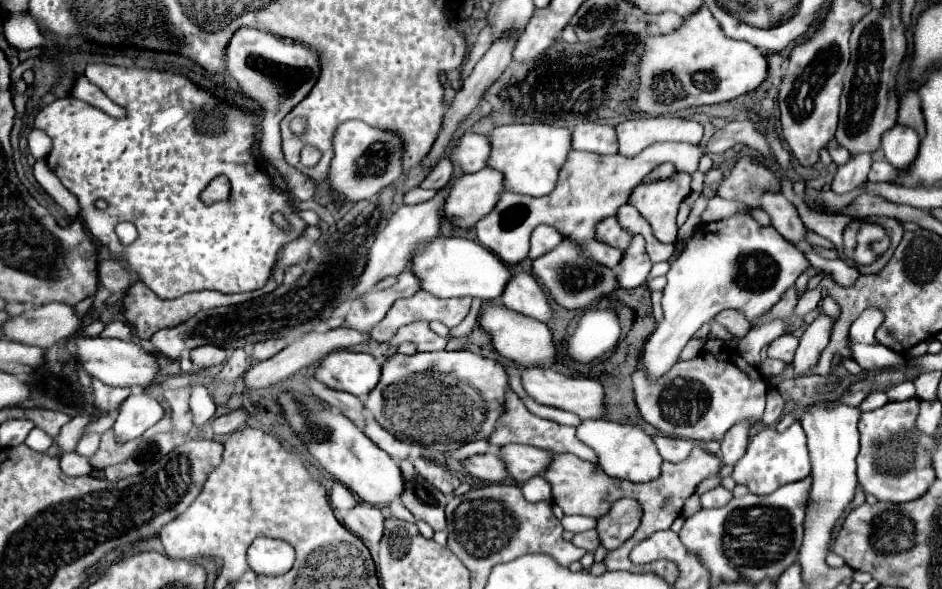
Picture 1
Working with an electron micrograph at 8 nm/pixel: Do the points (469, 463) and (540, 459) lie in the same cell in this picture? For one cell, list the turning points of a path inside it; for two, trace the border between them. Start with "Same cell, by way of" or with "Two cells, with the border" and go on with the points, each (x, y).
Two cells, with the border (498, 451), (499, 455), (502, 457), (502, 460), (504, 461), (504, 464), (506, 465), (506, 468), (508, 469), (510, 480)

